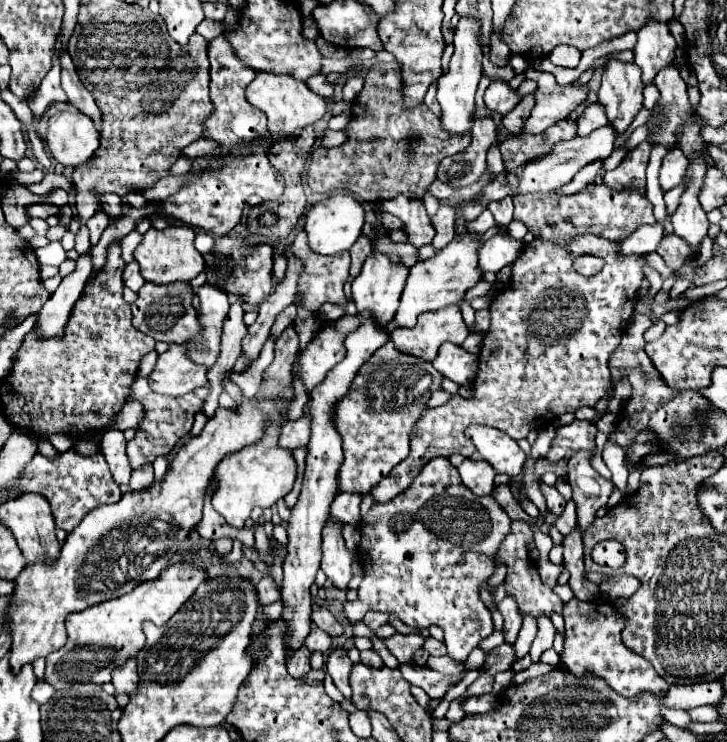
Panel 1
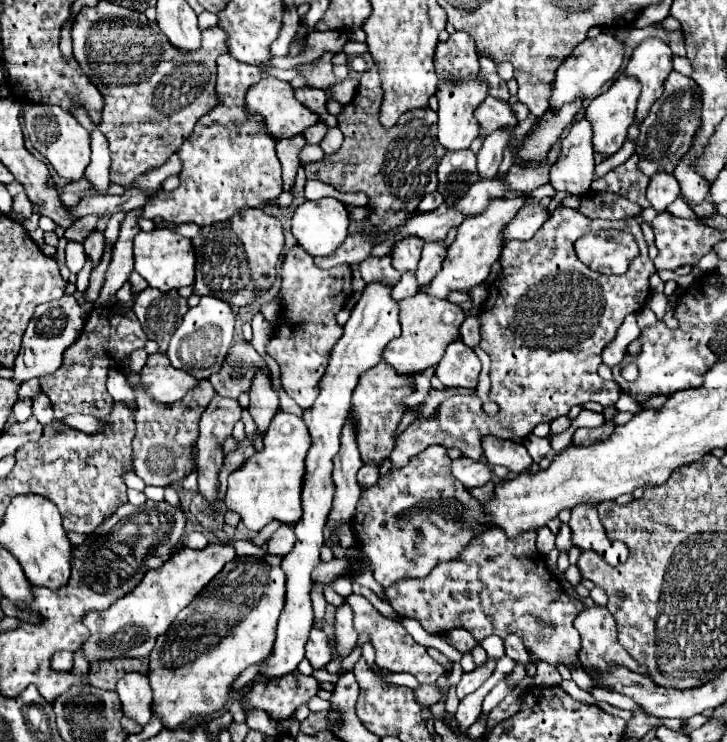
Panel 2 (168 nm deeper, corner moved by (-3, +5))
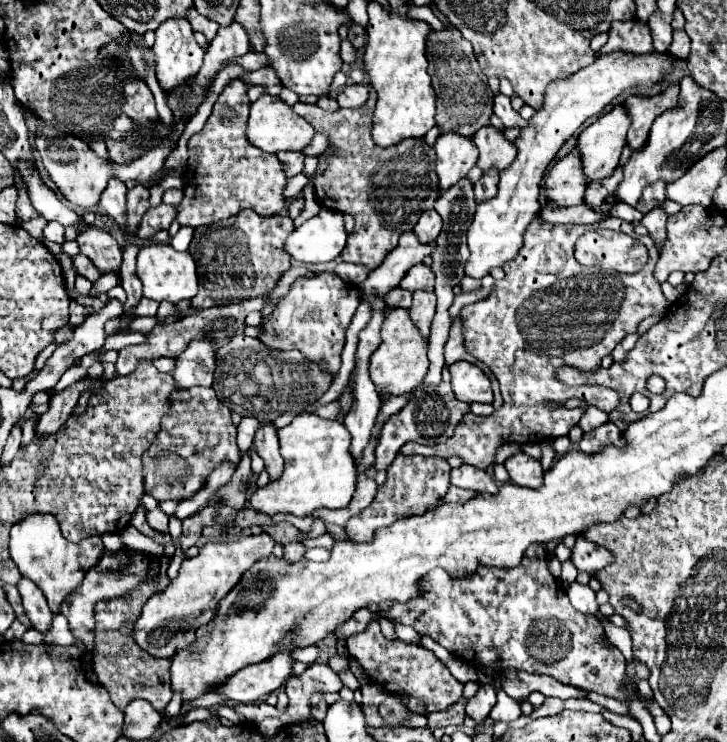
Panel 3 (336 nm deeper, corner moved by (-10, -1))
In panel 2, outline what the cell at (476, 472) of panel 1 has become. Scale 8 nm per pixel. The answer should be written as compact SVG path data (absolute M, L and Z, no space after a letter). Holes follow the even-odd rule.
M463 456L457 458L457 460L453 460L451 472L467 488L483 486L483 484L487 484L491 480L491 468L487 464L473 462L473 460L467 460Z

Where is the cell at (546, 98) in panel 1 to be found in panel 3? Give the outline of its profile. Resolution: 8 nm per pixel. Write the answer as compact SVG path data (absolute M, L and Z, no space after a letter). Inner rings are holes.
M628 20L628 22L614 22L610 28L608 42L596 52L596 58L606 56L610 52L628 52L628 54L650 54L652 48L652 36L646 24L640 20Z

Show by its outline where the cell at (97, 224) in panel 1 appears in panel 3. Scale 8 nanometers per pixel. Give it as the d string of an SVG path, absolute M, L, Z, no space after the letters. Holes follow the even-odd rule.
M78 254L78 256L74 256L72 260L74 260L74 266L76 266L78 274L86 276L90 282L96 282L96 280L100 278L100 274L98 274L98 268L96 268L96 266L90 262L90 258L86 258L84 254Z

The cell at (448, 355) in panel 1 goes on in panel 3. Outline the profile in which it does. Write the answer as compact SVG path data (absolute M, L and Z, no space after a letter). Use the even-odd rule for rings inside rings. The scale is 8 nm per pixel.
M454 362L450 368L450 384L458 400L462 402L492 402L492 388L488 376L470 362Z

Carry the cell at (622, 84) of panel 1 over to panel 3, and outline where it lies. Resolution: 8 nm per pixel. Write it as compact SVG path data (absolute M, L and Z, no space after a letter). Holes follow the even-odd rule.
M618 104L582 130L578 136L578 146L584 158L584 174L590 182L606 178L614 172L620 162L622 148L626 146L628 128L630 114L626 114L626 106Z

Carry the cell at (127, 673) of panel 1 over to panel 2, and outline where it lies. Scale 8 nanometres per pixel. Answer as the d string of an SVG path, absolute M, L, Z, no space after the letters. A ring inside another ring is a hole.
M137 672L123 676L123 680L117 684L117 694L121 700L123 716L135 720L139 726L145 726L151 720L153 692L147 676L139 676Z

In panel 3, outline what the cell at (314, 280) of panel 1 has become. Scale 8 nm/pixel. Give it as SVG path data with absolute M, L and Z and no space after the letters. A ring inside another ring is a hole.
M320 272L310 280L294 282L290 294L286 294L274 308L268 324L260 324L260 340L274 350L300 350L310 362L318 362L332 378L340 370L340 352L346 342L346 330L360 302L358 288L344 282L334 272Z

